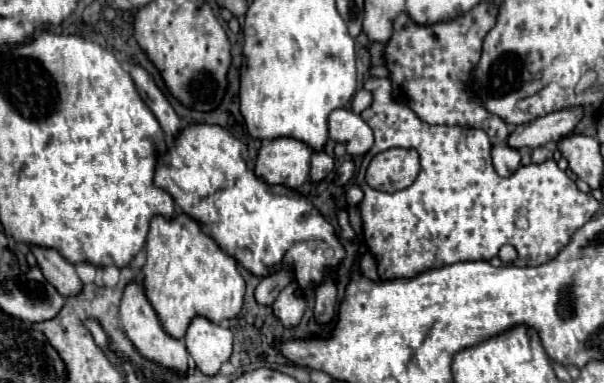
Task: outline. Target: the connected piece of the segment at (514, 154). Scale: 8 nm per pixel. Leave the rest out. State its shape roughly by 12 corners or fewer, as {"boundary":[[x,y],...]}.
{"boundary":[[493,147],[493,167],[501,177],[519,169],[519,151]]}

